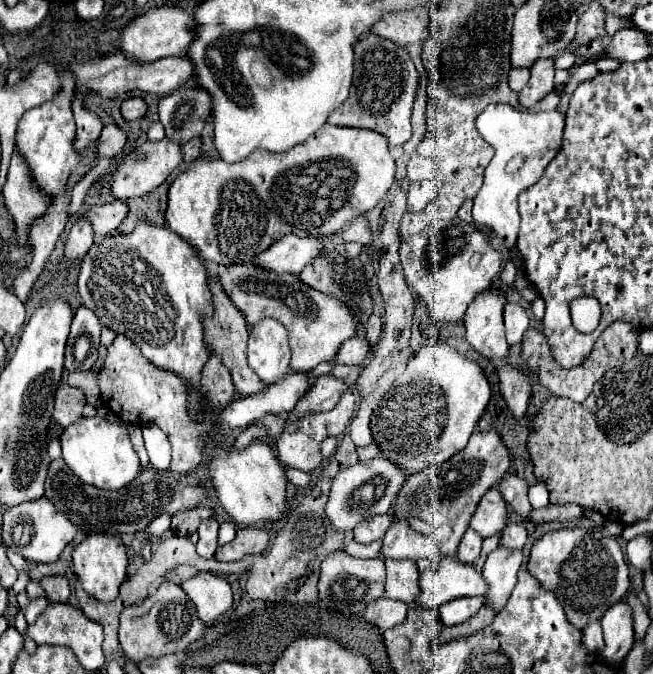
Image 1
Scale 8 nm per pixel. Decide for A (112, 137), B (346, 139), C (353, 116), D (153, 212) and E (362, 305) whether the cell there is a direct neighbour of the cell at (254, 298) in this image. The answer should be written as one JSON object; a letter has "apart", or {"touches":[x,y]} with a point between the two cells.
{"A":"apart","B":{"touches":[239,263]},"C":"apart","D":"apart","E":{"touches":[332,297]}}

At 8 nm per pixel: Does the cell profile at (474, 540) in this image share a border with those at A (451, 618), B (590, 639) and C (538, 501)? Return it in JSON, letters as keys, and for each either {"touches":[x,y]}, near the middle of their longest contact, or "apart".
{"A":"apart","B":"apart","C":"apart"}

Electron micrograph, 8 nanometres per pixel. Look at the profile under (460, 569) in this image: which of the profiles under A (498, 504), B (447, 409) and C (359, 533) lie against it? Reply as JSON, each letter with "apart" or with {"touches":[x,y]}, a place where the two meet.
{"A":"apart","B":"apart","C":"apart"}

